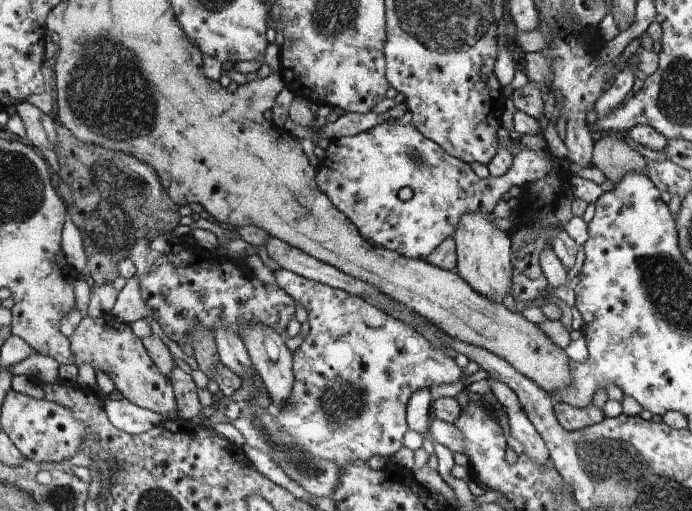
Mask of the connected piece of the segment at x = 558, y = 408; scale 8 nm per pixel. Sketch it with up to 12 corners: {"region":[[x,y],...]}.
{"region":[[554,401],[553,411],[568,432],[598,424],[604,411],[592,403],[576,408]]}

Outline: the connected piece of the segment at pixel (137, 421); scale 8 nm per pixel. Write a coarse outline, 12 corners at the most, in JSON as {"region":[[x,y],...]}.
{"region":[[106,398],[107,419],[133,435],[164,421],[128,399]]}

